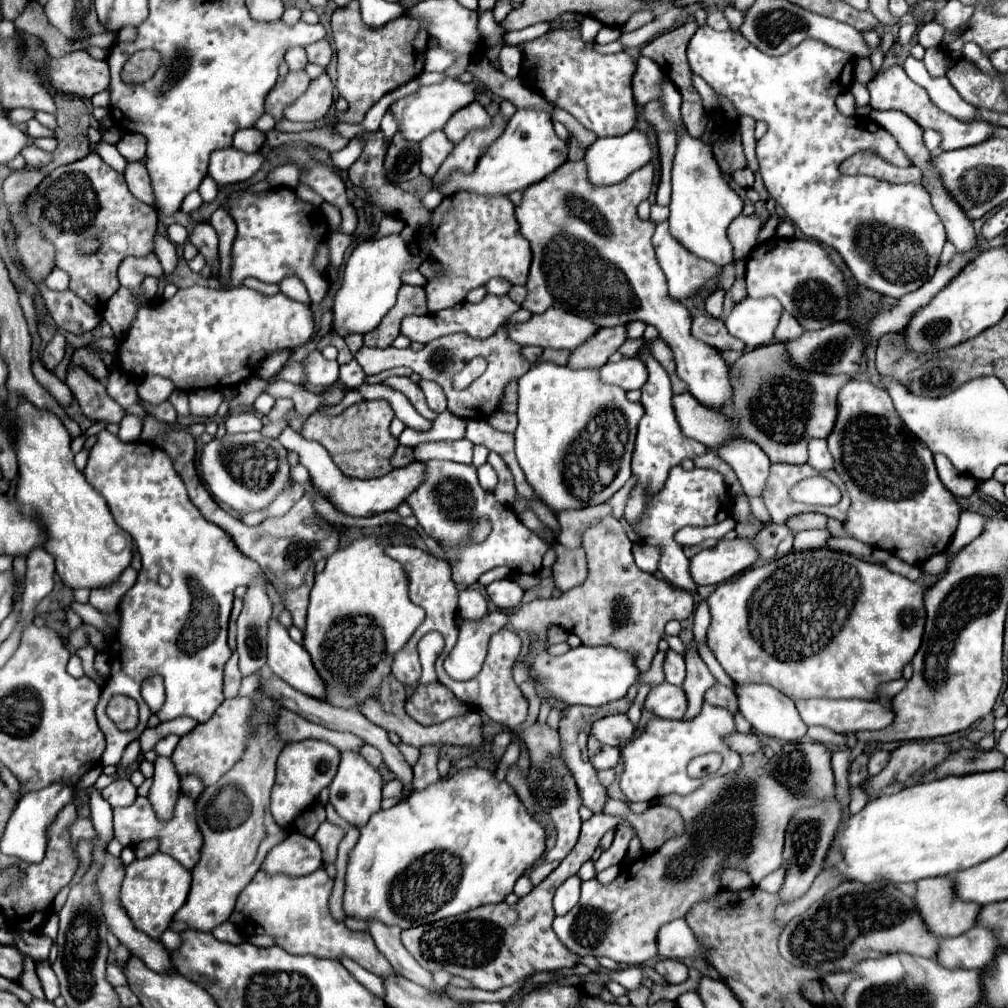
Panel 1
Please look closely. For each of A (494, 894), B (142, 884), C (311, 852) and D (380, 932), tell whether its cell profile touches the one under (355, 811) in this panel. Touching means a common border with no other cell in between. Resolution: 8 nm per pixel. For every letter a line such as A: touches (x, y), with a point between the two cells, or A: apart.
A: touches (369, 818)
B: apart
C: apart
D: apart

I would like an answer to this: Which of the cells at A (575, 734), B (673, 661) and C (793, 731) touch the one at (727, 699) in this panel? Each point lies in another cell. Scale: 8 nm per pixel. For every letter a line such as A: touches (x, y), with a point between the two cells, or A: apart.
A: apart
B: apart
C: touches (736, 699)

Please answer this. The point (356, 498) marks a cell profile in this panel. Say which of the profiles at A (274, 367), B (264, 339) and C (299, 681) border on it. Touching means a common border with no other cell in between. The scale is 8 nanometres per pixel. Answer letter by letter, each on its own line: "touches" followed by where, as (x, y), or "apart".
A: apart
B: apart
C: apart

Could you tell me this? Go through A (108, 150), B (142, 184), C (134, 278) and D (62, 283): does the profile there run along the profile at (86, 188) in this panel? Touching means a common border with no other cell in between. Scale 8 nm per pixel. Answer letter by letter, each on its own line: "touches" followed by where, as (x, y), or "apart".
A: touches (108, 164)
B: touches (134, 195)
C: touches (127, 256)
D: touches (67, 274)

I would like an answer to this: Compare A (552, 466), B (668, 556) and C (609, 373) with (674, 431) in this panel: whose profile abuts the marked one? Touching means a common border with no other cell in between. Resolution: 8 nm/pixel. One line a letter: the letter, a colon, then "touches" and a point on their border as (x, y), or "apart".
A: touches (643, 413)
B: touches (655, 495)
C: touches (646, 370)

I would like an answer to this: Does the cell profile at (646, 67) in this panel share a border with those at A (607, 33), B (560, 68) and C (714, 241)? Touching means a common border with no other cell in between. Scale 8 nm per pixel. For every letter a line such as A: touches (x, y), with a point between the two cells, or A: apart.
A: apart
B: touches (631, 85)
C: touches (658, 87)

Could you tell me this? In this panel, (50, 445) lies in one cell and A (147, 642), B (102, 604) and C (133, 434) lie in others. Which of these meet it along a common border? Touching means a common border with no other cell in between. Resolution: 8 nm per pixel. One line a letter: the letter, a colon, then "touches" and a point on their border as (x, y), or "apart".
A: touches (108, 507)
B: touches (113, 582)
C: apart

